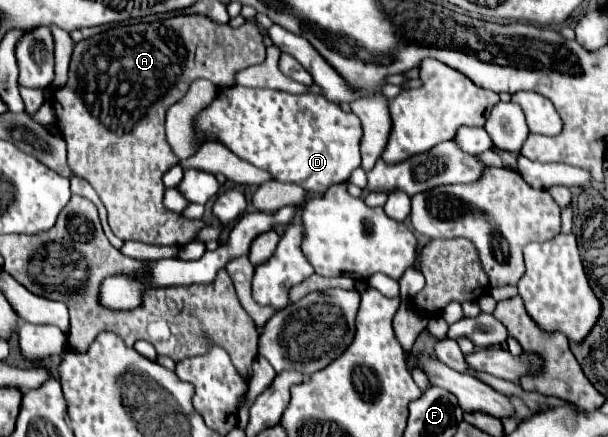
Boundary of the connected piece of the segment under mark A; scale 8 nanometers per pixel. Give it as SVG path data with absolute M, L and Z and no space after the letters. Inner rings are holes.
M173 16L151 24L115 26L75 44L69 68L69 82L53 92L57 128L67 142L69 168L77 176L85 178L91 186L95 186L95 192L109 212L111 230L118 238L123 241L139 240L147 244L183 244L191 242L197 232L207 226L205 220L189 220L183 214L171 212L163 206L163 174L179 162L165 138L165 112L187 94L193 80L205 78L211 80L215 86L231 88L235 86L237 72L245 70L247 66L261 64L263 60L263 34L255 22L245 22L241 28L231 28L217 26L205 16ZM117 36L121 36L121 46L117 42ZM117 56L121 58L121 70L119 74L111 74L109 66L111 60L115 60ZM113 76L119 76L117 84L111 84Z

